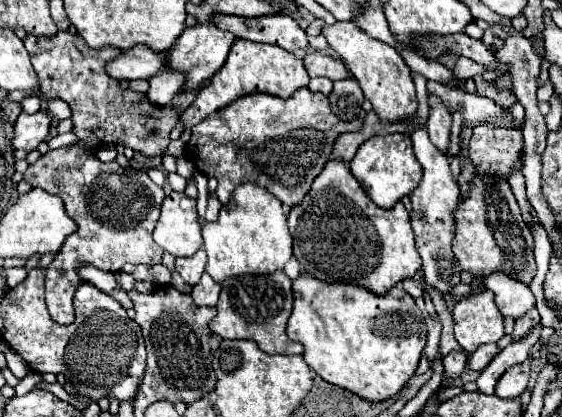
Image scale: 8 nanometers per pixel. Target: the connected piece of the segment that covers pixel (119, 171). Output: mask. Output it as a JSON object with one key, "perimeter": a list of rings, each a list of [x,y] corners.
{"perimeter":[[[67,146],[49,150],[35,164],[29,164],[23,176],[31,186],[61,196],[67,214],[79,226],[79,230],[65,240],[61,252],[45,272],[45,300],[49,314],[57,324],[67,326],[75,320],[73,294],[81,284],[77,264],[93,264],[107,272],[119,272],[127,262],[147,266],[161,262],[163,250],[155,246],[151,234],[159,220],[165,192],[149,180],[145,168],[123,168],[115,160],[101,162],[93,152],[81,150],[79,146]]]}

